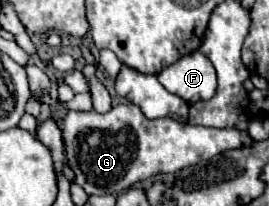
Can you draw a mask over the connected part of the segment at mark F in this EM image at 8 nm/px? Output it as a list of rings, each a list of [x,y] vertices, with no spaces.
[[[200,51],[178,59],[176,63],[160,71],[156,77],[168,91],[180,95],[188,103],[210,99],[218,87],[214,67],[210,59]]]

